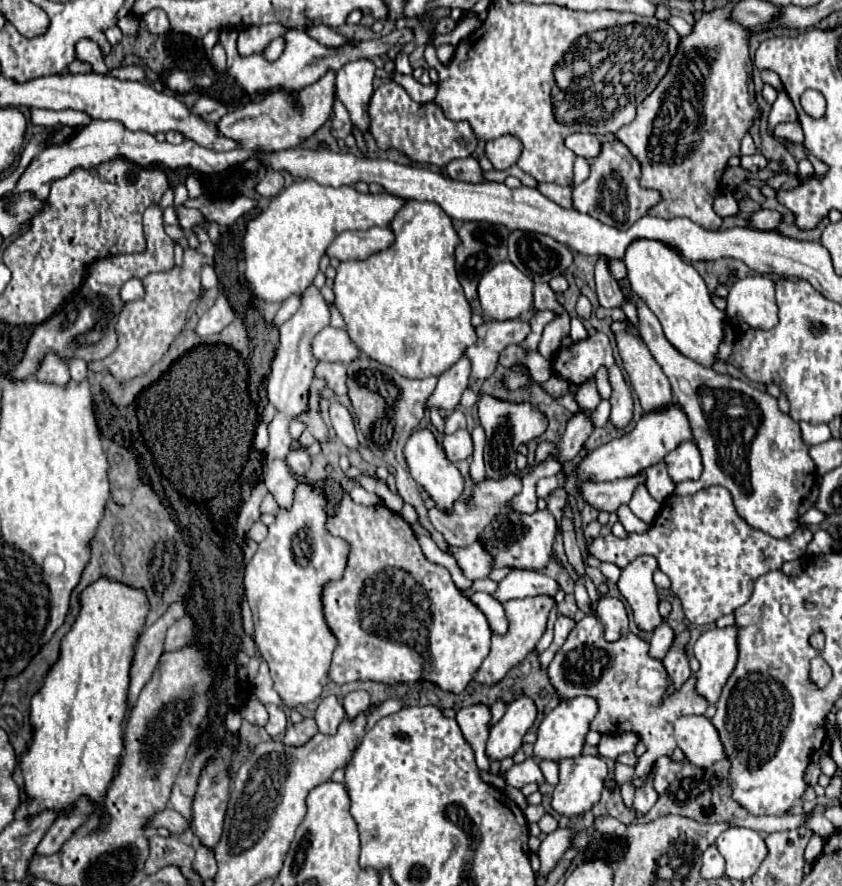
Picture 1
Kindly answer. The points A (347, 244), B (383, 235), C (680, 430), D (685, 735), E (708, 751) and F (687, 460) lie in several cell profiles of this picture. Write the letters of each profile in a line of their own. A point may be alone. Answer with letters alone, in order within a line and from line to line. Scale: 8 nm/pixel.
A B
C
D E
F

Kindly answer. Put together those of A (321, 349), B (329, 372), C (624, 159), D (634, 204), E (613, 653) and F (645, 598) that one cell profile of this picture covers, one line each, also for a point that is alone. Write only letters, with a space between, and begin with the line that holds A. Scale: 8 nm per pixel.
A
B
C D
E
F

